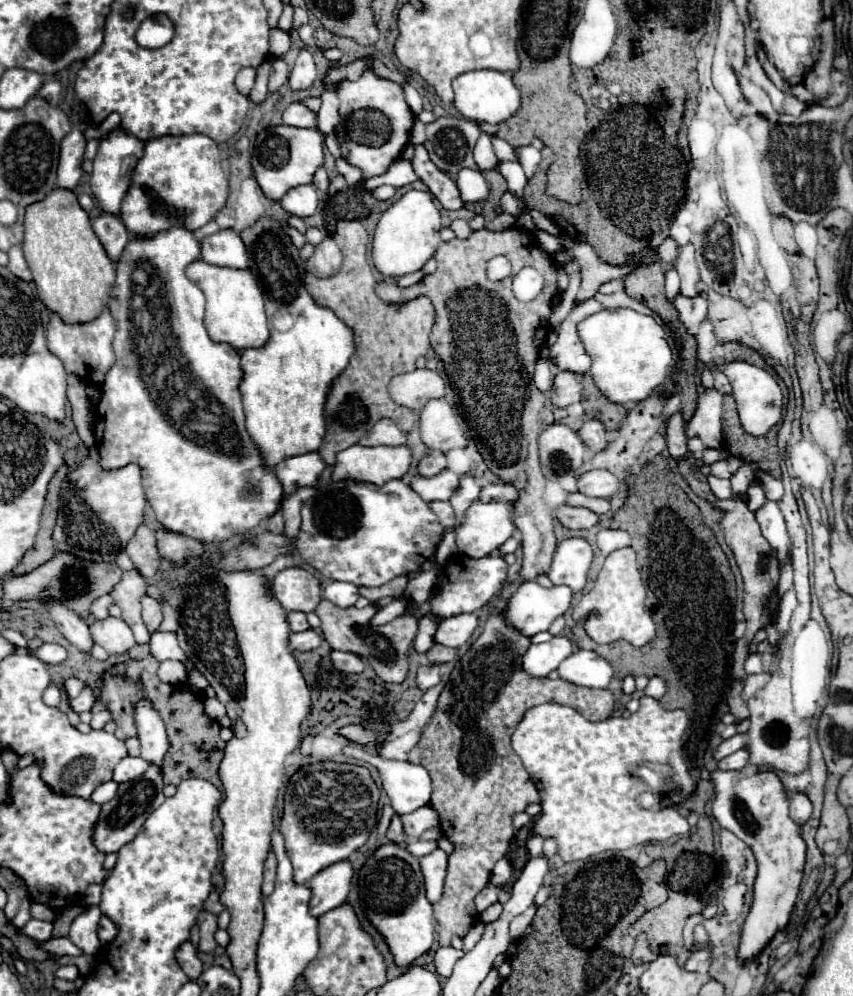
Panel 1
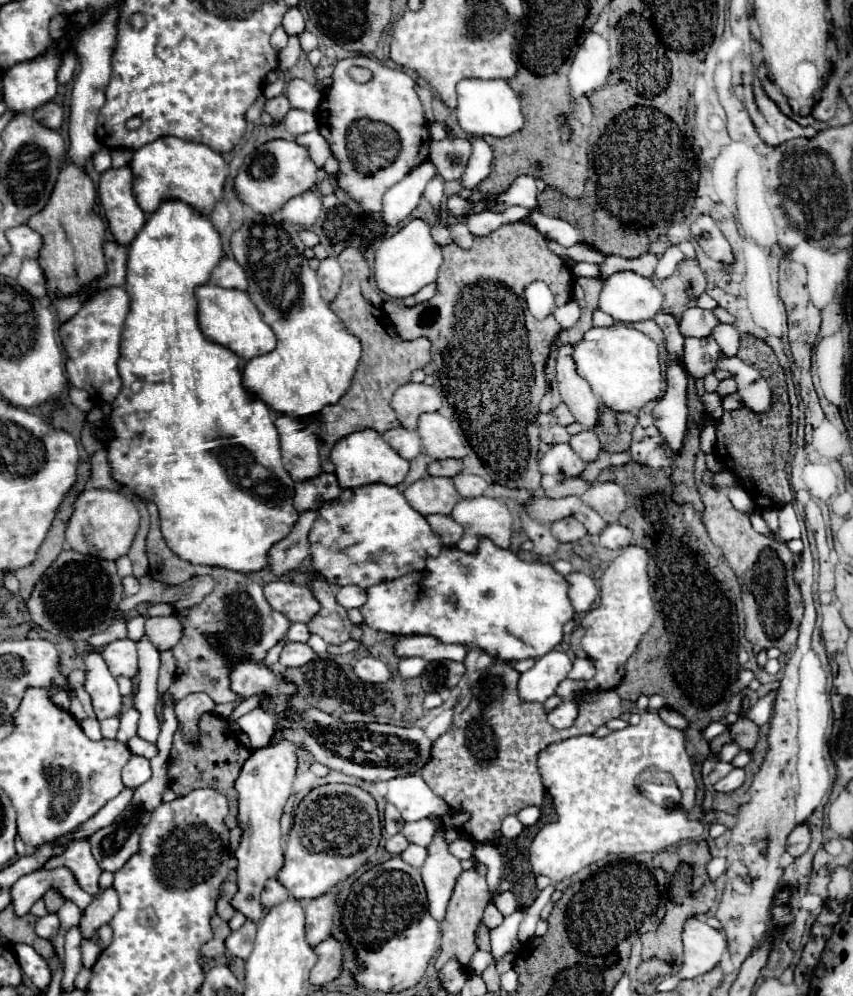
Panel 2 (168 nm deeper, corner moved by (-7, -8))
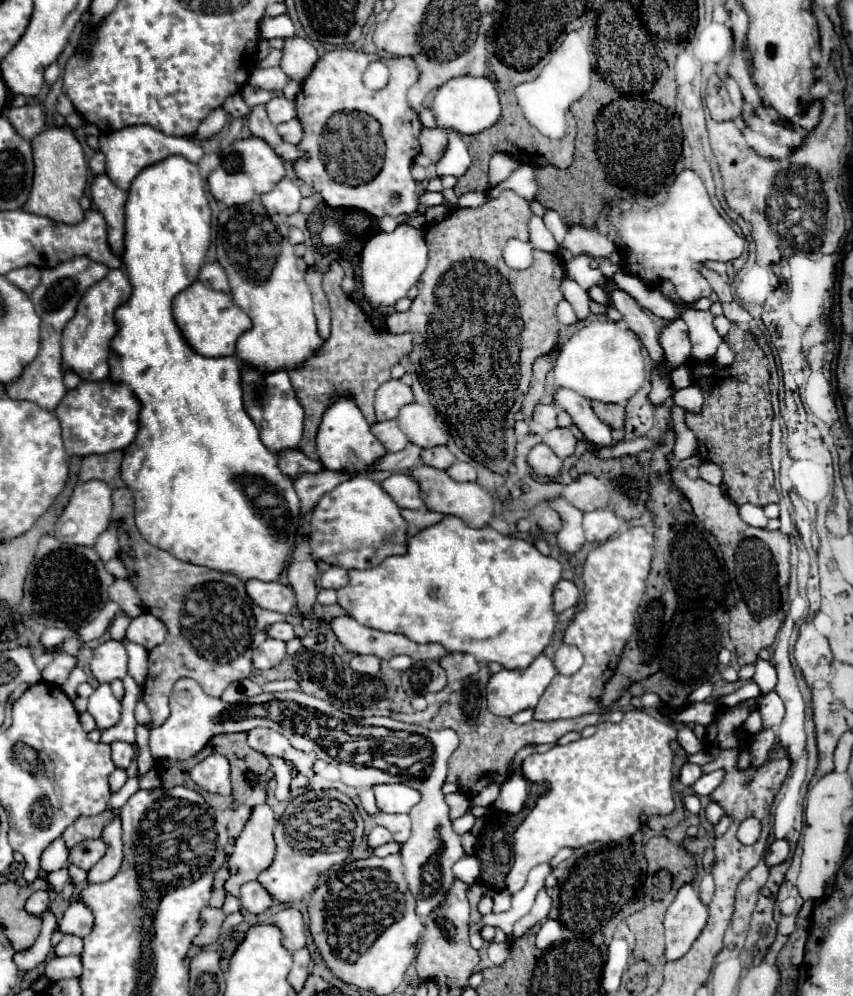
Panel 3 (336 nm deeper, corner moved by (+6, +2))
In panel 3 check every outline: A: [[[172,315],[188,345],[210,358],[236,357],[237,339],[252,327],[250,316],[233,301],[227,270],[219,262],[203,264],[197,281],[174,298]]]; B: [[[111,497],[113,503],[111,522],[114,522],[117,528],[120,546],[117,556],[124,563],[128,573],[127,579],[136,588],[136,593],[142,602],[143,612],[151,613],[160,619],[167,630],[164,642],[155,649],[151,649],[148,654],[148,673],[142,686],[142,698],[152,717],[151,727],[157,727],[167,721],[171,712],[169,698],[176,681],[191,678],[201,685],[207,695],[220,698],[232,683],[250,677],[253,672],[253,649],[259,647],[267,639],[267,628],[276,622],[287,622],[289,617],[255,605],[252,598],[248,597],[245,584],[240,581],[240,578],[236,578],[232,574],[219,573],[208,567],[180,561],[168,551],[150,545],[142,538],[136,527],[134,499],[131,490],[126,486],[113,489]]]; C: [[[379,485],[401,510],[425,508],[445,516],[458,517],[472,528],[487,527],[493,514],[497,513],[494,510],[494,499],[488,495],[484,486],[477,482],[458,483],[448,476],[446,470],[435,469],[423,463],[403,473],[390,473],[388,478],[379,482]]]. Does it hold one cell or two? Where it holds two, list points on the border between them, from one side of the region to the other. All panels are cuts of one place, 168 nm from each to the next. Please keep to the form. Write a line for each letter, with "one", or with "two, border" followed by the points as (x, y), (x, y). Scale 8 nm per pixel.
A: two, border (197, 280), (211, 288), (230, 294)
B: one
C: two, border (404, 473), (417, 483), (419, 497), (425, 507)

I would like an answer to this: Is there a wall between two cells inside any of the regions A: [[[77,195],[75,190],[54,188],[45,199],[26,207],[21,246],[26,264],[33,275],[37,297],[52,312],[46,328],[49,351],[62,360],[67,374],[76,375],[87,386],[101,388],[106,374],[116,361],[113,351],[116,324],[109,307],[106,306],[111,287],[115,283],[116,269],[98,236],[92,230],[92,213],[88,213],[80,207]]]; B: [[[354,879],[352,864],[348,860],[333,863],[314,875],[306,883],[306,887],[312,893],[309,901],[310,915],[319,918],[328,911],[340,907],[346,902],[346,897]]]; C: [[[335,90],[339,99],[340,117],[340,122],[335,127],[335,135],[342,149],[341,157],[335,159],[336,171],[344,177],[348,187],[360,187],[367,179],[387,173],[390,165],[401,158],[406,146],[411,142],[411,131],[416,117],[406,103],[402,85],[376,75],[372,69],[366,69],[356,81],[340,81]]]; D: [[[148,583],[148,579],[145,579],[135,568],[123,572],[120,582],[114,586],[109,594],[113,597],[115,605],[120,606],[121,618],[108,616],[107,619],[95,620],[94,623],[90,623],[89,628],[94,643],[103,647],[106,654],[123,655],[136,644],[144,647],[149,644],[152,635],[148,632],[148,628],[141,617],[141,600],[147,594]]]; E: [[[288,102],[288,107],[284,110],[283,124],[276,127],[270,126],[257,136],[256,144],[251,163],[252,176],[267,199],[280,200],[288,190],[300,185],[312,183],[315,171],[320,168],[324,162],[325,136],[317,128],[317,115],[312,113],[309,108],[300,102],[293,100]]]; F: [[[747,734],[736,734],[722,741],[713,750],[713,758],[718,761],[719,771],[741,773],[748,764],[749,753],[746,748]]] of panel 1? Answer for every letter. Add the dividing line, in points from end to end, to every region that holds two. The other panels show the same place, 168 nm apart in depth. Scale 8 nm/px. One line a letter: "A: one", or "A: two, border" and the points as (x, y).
A: two, border (105, 304), (93, 319), (85, 322), (67, 322), (58, 314), (52, 312)
B: one
C: two, border (341, 157), (359, 170), (361, 182)
D: two, border (121, 617), (132, 632), (136, 643)
E: two, border (283, 124), (300, 127), (316, 128)
F: two, border (745, 747), (739, 748), (718, 761)

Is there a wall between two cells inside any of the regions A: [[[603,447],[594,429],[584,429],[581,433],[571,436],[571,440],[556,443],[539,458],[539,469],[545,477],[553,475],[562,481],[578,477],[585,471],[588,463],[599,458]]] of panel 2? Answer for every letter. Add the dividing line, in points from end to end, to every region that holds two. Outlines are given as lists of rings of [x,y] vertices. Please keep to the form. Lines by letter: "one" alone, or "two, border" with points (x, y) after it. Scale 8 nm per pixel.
A: two, border (568, 441), (571, 448), (587, 464)

